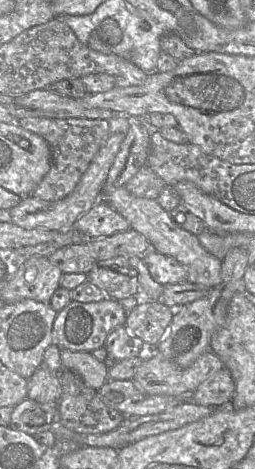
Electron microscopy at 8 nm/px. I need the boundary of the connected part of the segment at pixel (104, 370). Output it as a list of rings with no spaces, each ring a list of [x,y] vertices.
[[[60,349],[63,369],[75,372],[91,388],[99,390],[108,380],[108,367],[91,352]]]

